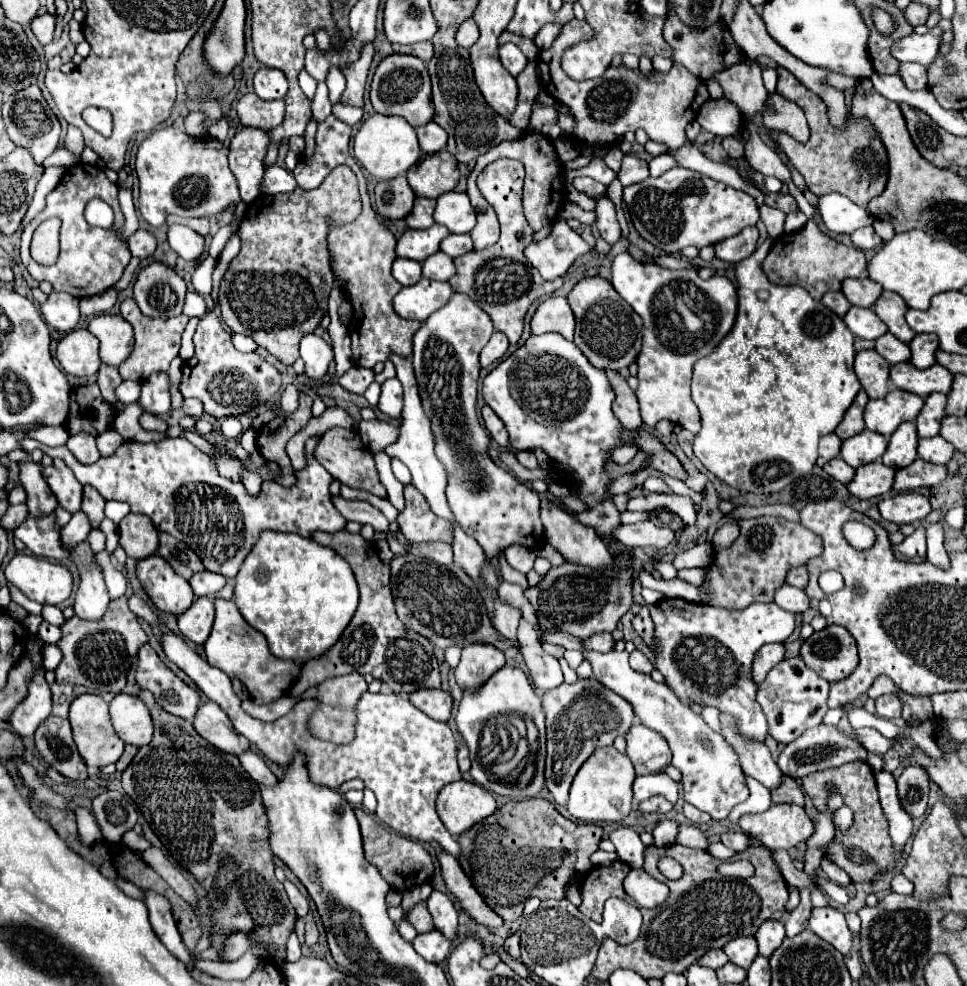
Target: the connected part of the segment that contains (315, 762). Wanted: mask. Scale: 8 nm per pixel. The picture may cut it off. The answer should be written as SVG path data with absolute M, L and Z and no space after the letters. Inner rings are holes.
M173 632L163 634L163 650L171 662L175 662L197 686L199 690L213 702L217 702L227 716L231 718L235 730L243 734L247 740L257 744L257 748L273 762L285 766L291 754L299 748L307 754L307 768L313 782L321 782L329 788L339 790L339 786L347 780L361 778L369 790L377 796L377 818L385 822L395 832L439 846L447 854L459 860L459 842L447 832L443 822L437 816L435 800L445 784L457 782L461 772L457 768L457 746L451 728L445 722L437 722L417 710L407 698L397 696L395 692L363 692L357 702L357 722L355 722L355 740L349 744L333 744L315 738L309 732L309 716L313 716L319 702L315 698L301 700L297 706L275 722L261 722L243 712L239 698L231 688L229 676L213 668L207 660L203 660L193 648L185 644L181 636Z

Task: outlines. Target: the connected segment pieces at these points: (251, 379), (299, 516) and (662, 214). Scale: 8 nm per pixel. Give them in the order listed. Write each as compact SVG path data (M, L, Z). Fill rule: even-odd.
M207 312L193 336L195 356L189 364L183 364L181 394L185 398L199 398L205 406L205 412L217 420L227 416L245 414L261 404L267 404L281 388L281 374L275 366L265 362L257 352L243 354L231 344L231 332L227 332L215 312Z
M319 436L305 442L307 464L303 470L295 472L297 482L293 486L285 488L277 482L263 482L257 496L251 496L241 482L219 476L215 460L195 448L187 438L165 438L151 444L123 442L115 454L93 464L79 464L65 446L51 448L33 438L25 438L21 444L27 452L39 448L51 458L65 460L81 484L97 488L105 500L127 502L133 514L149 516L159 532L167 532L177 540L187 542L201 558L205 570L223 574L229 580L237 576L245 556L251 552L263 530L295 532L311 538L317 530L329 534L339 532L347 522L329 500L329 484L333 476L313 456Z
M673 168L659 178L647 178L623 188L623 200L637 232L667 254L675 254L685 246L717 244L739 234L745 226L755 226L759 220L759 206L747 192L685 168Z

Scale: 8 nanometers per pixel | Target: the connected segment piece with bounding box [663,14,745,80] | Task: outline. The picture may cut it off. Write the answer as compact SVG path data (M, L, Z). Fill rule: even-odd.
M669 14L667 22L665 22L665 32L663 32L667 44L673 48L673 64L683 64L693 76L699 76L701 80L711 78L715 72L729 68L731 64L737 64L739 60L743 60L743 52L735 46L735 42L731 40L731 34L727 32L727 28L717 22L711 30L705 32L695 32L691 28L687 28L685 24L679 22L677 16Z

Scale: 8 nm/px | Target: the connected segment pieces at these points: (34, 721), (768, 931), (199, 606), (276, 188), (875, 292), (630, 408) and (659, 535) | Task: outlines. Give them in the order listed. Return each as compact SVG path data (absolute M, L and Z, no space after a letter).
M35 640L29 642L27 652L31 652L31 660L35 660L35 672L27 684L25 700L15 708L11 714L11 726L17 734L25 740L33 736L37 726L47 720L51 714L51 690L45 682L45 668L43 668L43 654L39 652L39 644Z
M765 920L759 926L755 938L759 942L759 954L769 958L781 946L781 942L785 938L785 926L781 920Z
M205 596L205 598L195 598L191 608L185 610L177 618L177 622L181 634L199 646L205 644L205 640L209 638L209 632L213 628L213 618L215 618L213 598Z
M277 164L267 168L261 186L263 186L265 194L289 194L297 188L293 174L289 170L277 166Z
M859 276L859 278L845 278L841 292L853 306L871 308L881 296L881 290L883 288L877 282L873 282L869 276Z
M605 370L613 390L615 390L615 402L613 402L613 414L615 418L627 428L627 430L639 430L641 428L641 416L639 416L639 404L637 404L637 396L633 394L633 390L627 386L625 378L615 372L615 370Z
M653 520L637 522L637 524L621 524L615 528L613 538L621 542L627 548L637 546L651 546L651 548L667 548L673 540L677 540L677 534L671 528L655 526Z

